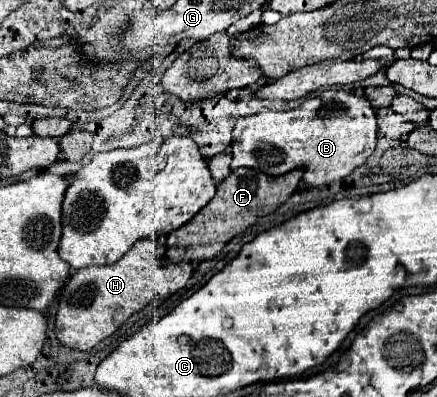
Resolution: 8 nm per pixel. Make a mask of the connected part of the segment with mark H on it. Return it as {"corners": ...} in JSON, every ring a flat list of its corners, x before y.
{"corners":[[155,239,137,241,119,261,103,267,79,269,69,277,59,297,59,309,55,317,57,339,79,351,91,351,99,341,113,335,133,313,141,311,155,297,167,299,185,287,193,273,189,261,171,263,165,259,165,245]]}

